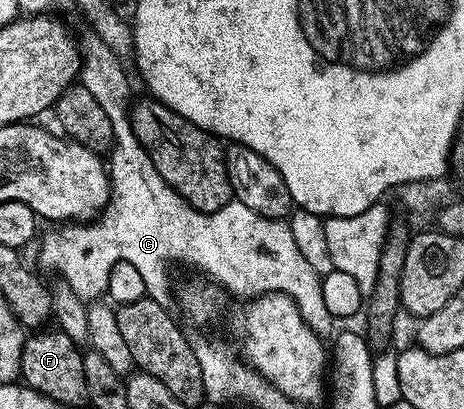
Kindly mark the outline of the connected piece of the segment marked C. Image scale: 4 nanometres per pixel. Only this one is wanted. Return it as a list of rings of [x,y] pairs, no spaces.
[[[88,34],[85,40],[78,44],[80,55],[79,83],[83,84],[94,98],[98,98],[98,106],[106,110],[106,118],[110,118],[110,126],[114,126],[114,138],[110,153],[110,179],[112,181],[112,195],[108,197],[108,206],[99,217],[91,222],[72,222],[61,232],[52,232],[45,238],[40,248],[40,262],[48,270],[54,269],[62,275],[70,290],[78,294],[78,298],[85,302],[99,301],[107,290],[107,280],[110,278],[111,268],[116,263],[130,262],[145,282],[147,295],[159,304],[167,305],[168,301],[168,264],[189,264],[200,272],[205,272],[207,279],[213,284],[219,284],[225,293],[233,297],[255,298],[266,296],[271,292],[286,294],[298,306],[302,318],[317,334],[324,334],[334,317],[326,310],[326,298],[322,298],[322,277],[314,268],[302,258],[297,243],[291,233],[291,226],[283,219],[271,220],[252,210],[237,200],[233,200],[224,207],[212,212],[195,212],[177,192],[158,174],[150,154],[136,137],[130,115],[130,101],[133,99],[132,88],[128,85],[128,76],[124,73],[121,57],[116,56],[102,38]]]

